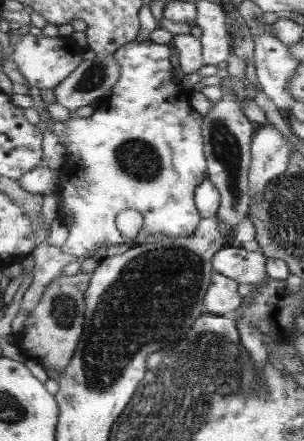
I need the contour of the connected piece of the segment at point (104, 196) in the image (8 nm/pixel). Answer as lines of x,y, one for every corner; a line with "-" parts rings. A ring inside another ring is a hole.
144,40
143,42
133,41
118,48
115,53
118,63
121,65
122,75
120,81
113,87
112,95
99,97
94,101
96,107
94,113
90,117
79,117
74,112
70,113
68,120
55,121
53,130
59,137
60,141
67,147
69,153
66,163
66,168
63,170
62,183
60,189
57,191
60,199
62,199
62,207
59,211
58,218
69,230
69,236
66,239
61,249
66,254
74,255
76,258
99,258
101,251
105,247
118,246
128,241
118,231
118,224
116,224
116,217
118,213
126,211
126,209
136,209
140,211
145,218
144,230
140,236
134,240
135,244
146,244
150,235
164,234
172,238
192,237
199,229
200,223
203,221
200,216
199,207
196,206
196,191
200,185
203,185
209,179
209,163
207,162
207,154
205,153
205,137
203,134
203,115
198,113
194,107
191,106
191,94
182,95
184,89
180,89
174,70
176,69
176,53
174,49
170,49
167,44
154,43
151,40
-
89,251
96,251
93,256
87,255

